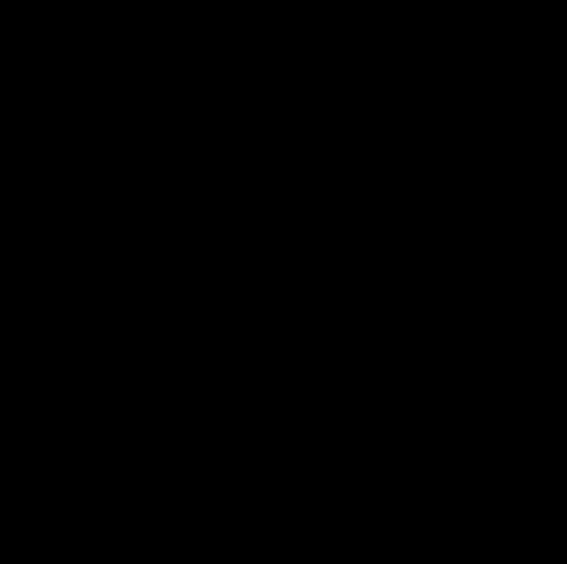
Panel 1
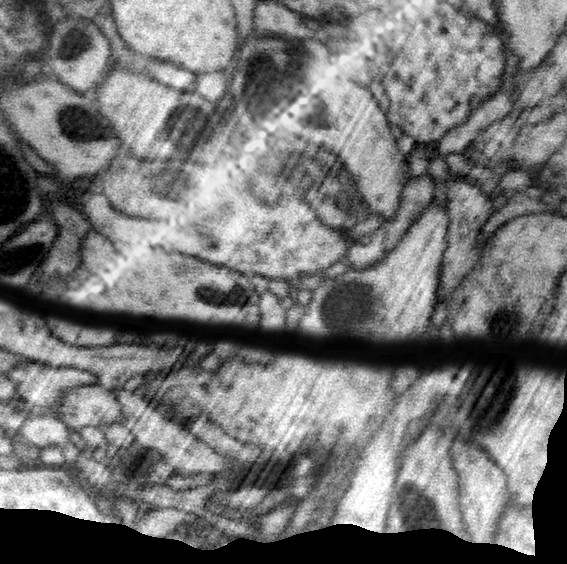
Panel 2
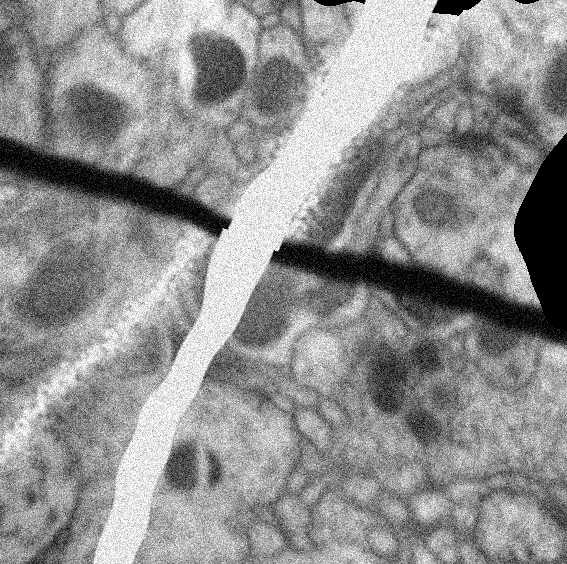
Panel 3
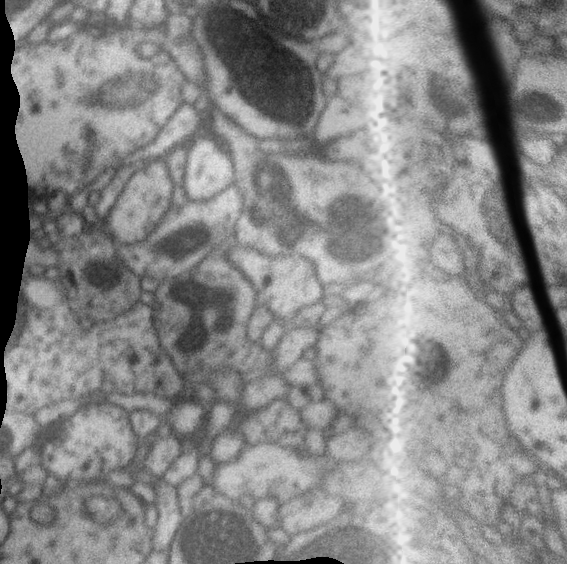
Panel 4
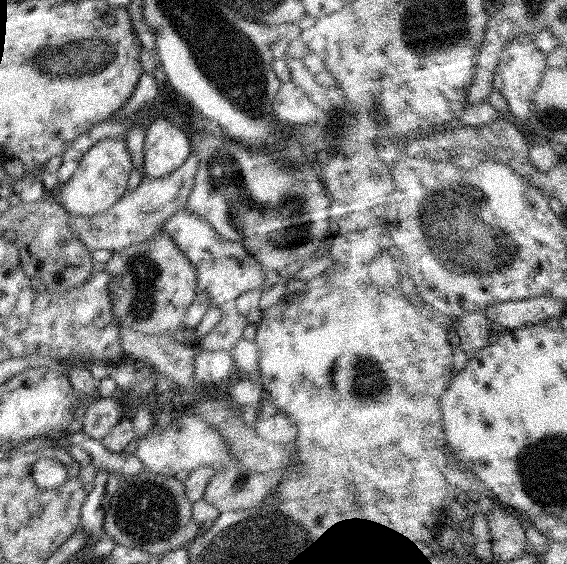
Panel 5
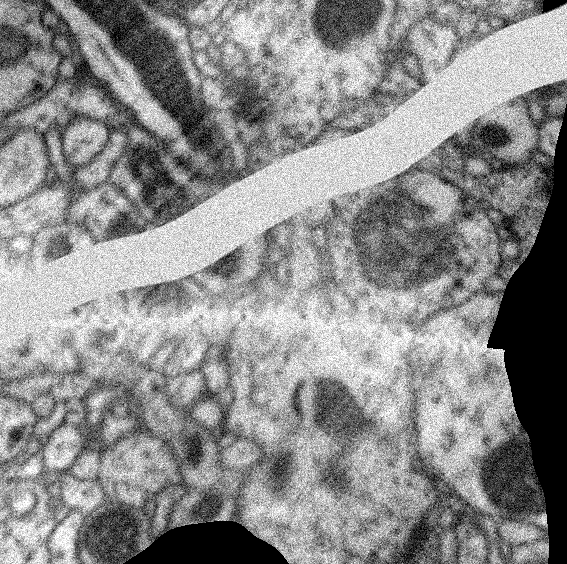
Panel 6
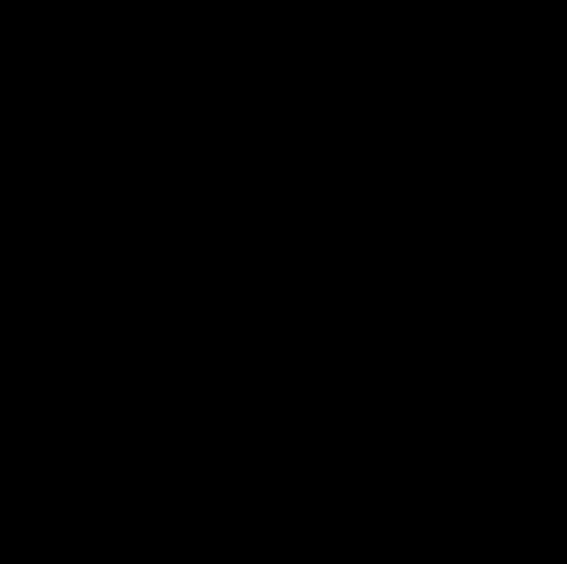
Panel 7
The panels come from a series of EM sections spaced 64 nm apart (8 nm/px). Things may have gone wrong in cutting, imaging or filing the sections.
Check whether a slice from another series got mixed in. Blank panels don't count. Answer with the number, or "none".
2

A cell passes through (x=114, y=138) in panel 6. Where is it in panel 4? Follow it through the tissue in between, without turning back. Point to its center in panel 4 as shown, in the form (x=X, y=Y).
(x=185, y=237)

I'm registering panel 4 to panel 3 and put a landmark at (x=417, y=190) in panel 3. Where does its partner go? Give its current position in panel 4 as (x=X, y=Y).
(x=160, y=70)

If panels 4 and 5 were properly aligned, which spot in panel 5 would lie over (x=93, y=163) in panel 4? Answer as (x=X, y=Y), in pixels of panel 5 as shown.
(x=54, y=127)

